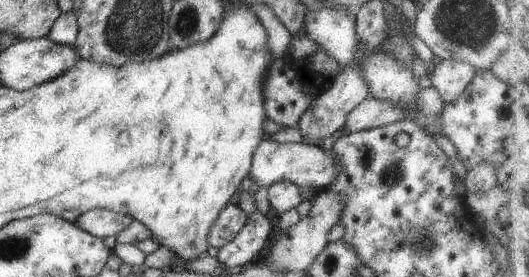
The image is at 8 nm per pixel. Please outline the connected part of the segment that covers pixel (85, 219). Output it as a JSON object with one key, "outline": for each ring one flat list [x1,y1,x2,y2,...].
{"outline":[[94,208,86,210,74,221,80,230,89,232,92,236,104,239,106,236,117,235,130,225,133,218,108,209]]}

